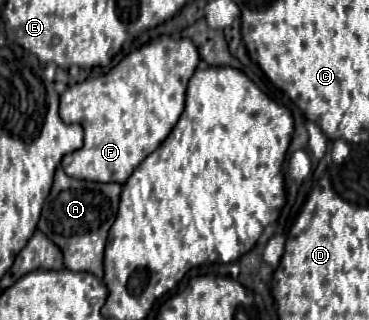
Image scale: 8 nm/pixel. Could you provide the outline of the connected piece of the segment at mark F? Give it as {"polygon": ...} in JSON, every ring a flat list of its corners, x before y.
{"polygon":[[160,37,128,53,108,73,68,87,60,97,60,117,64,123,86,123,86,143,62,159,62,169,76,179,124,185,136,165,174,129,184,111,186,83,198,63,200,55,190,39]]}

